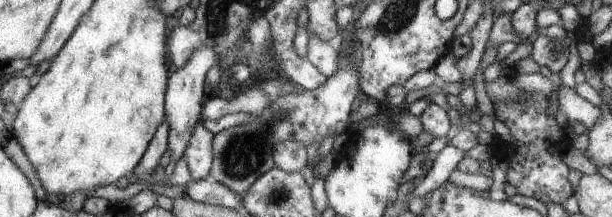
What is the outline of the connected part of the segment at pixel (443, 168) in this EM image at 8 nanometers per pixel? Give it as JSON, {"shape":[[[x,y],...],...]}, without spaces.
{"shape":[[[452,144],[447,145],[437,154],[428,175],[416,185],[415,190],[409,195],[423,197],[425,194],[439,188],[448,181],[451,172],[465,155],[466,152],[462,149],[458,149]]]}

